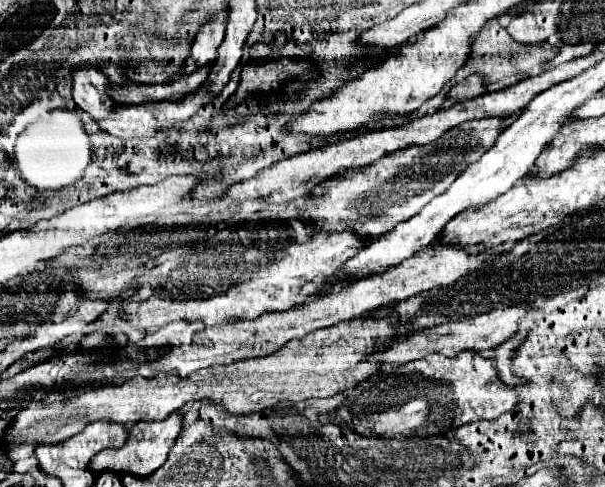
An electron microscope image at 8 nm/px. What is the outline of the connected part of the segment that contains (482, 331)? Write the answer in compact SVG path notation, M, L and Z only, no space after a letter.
M509 307L503 311L491 311L473 319L465 319L465 321L457 321L457 323L447 323L447 325L439 325L427 331L419 331L409 335L407 339L401 339L389 347L381 347L377 353L369 355L367 361L373 363L391 363L391 365L403 365L407 361L415 361L415 359L423 359L429 353L443 353L445 357L457 357L461 351L485 351L491 349L495 345L501 345L507 337L511 337L517 331L517 319L525 315L523 307Z

